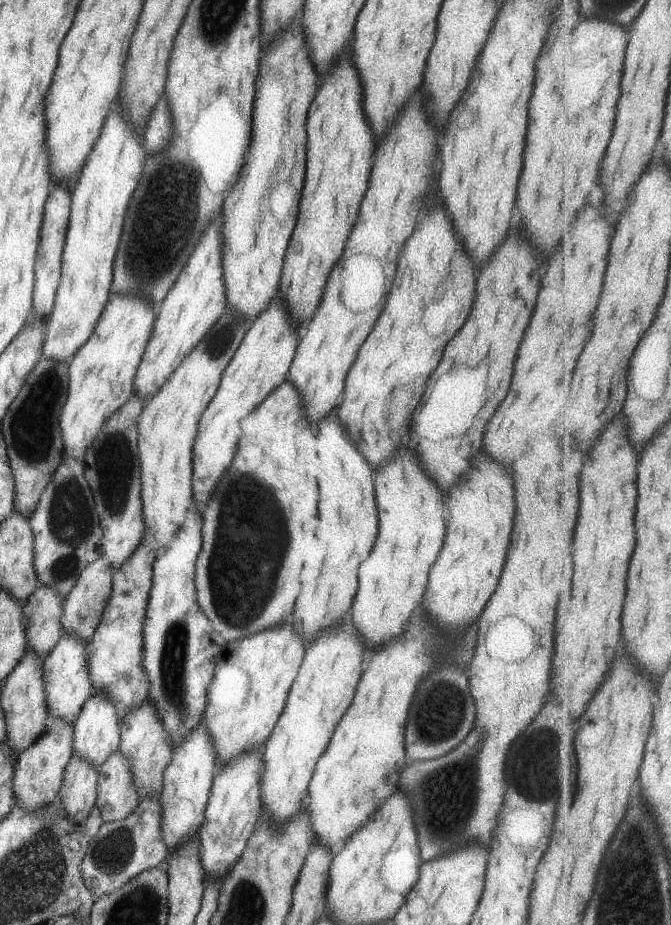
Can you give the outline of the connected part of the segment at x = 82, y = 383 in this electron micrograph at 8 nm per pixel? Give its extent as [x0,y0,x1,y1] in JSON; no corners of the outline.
[58,294,156,463]

